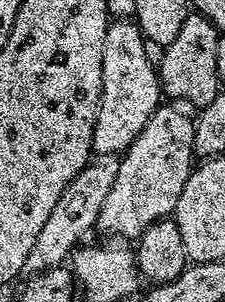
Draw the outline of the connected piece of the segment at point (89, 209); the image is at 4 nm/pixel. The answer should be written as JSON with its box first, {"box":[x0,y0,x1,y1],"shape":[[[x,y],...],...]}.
{"box":[25,155,120,274],"shape":[[[100,155],[89,160],[83,171],[70,179],[66,191],[58,195],[58,203],[54,203],[54,211],[50,211],[42,231],[38,231],[38,239],[34,239],[34,247],[30,247],[30,255],[26,255],[25,274],[41,273],[45,269],[63,266],[69,260],[73,250],[85,240],[84,233],[93,232],[102,211],[102,203],[106,203],[106,194],[114,185],[114,175],[118,175],[119,166],[120,162],[115,156]]]}

